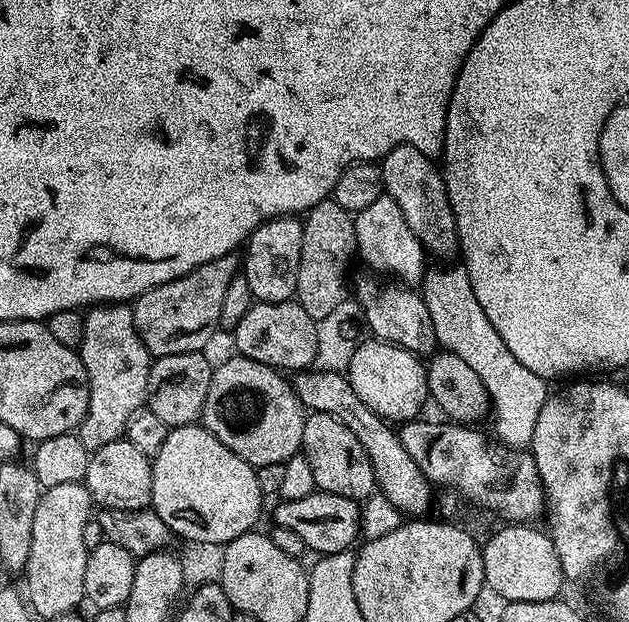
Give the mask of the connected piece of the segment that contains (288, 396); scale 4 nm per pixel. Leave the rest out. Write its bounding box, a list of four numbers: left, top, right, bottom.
[202,357,307,468]

